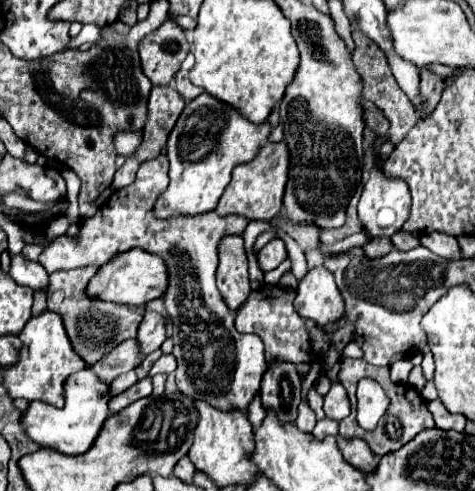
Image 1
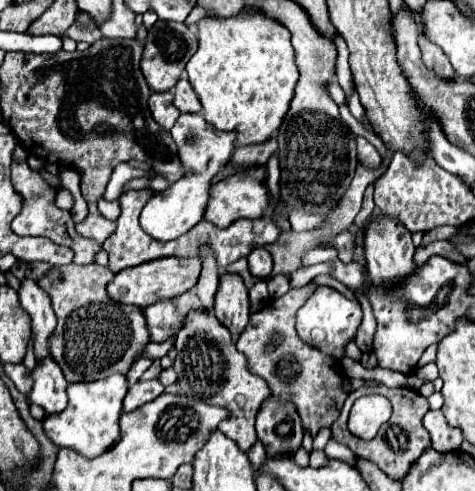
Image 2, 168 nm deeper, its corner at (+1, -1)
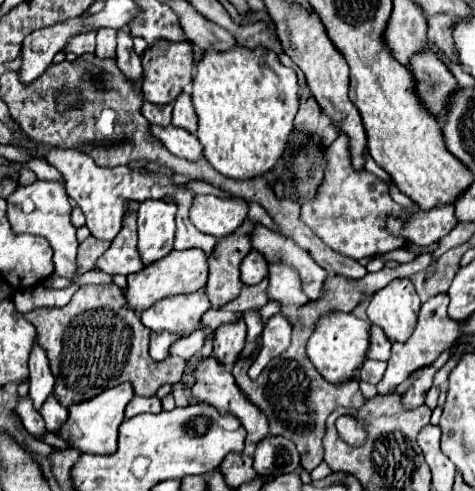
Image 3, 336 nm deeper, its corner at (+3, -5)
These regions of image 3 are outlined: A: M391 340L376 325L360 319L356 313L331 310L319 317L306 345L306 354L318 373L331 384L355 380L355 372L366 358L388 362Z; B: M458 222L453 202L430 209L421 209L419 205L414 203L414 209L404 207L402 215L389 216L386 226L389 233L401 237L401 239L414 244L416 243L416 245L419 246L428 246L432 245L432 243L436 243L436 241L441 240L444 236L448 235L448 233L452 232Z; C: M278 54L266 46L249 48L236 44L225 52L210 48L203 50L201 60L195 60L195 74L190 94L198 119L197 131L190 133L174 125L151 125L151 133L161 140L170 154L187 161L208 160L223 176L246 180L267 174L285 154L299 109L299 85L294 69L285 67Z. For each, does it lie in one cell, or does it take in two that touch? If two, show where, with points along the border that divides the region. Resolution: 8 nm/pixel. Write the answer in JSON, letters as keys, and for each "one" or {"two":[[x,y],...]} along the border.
{"A":{"two":[[371,324],[368,333],[367,357]]},"B":"one","C":{"two":[[195,133],[202,145],[202,154],[205,157]]}}

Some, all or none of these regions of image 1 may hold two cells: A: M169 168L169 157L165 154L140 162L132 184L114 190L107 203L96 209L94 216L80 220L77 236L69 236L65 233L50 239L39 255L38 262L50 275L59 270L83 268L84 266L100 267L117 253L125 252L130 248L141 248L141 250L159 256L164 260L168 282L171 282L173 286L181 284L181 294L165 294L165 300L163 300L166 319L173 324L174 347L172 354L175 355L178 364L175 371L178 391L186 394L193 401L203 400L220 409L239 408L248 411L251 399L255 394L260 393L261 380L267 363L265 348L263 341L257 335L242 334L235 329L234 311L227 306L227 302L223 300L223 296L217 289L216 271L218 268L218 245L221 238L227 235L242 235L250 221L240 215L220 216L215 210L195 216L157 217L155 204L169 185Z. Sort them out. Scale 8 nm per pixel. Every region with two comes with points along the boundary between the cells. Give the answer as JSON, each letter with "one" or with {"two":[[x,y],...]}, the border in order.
{"A":"one"}

